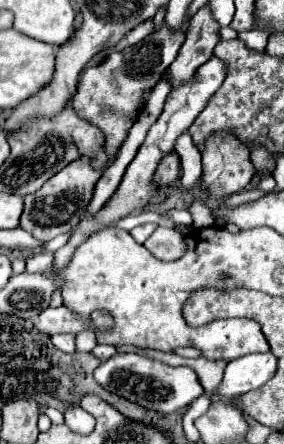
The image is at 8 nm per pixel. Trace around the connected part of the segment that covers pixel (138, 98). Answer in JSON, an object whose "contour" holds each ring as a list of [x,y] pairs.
{"contour":[[[164,24],[158,32],[152,32],[144,42],[128,46],[124,50],[112,50],[100,64],[88,66],[80,74],[80,86],[72,98],[72,108],[76,116],[88,120],[92,126],[104,132],[104,152],[108,152],[108,164],[116,158],[118,148],[126,140],[134,118],[142,108],[142,96],[158,84],[164,70],[172,64],[172,60],[176,60],[182,42],[184,36],[168,32]]]}

